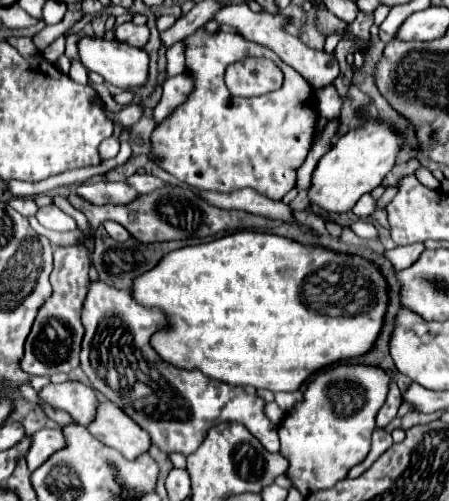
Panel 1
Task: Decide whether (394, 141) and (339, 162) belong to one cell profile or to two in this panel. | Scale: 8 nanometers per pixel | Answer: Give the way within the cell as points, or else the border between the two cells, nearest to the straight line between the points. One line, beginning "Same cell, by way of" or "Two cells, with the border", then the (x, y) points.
Same cell, by way of (366, 159)

